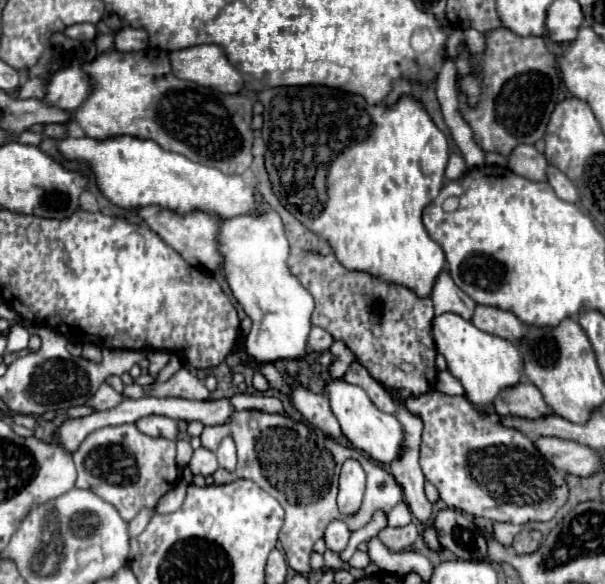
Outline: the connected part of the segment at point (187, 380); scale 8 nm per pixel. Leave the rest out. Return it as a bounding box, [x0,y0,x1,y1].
[124,367,210,399]

